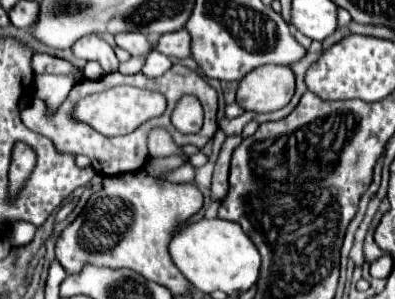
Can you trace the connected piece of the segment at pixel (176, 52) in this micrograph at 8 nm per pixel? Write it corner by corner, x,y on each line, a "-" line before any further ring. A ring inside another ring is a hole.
183,28
179,32
169,32
169,34
159,36
155,50
169,56
169,58
187,58
191,54
189,42
191,42
191,38
189,38
187,30

